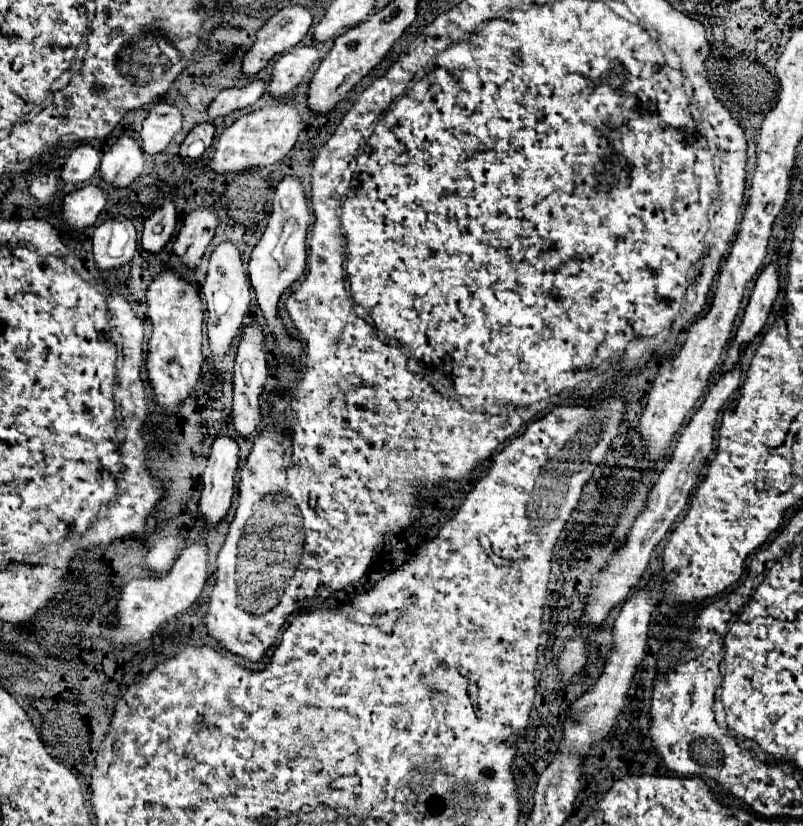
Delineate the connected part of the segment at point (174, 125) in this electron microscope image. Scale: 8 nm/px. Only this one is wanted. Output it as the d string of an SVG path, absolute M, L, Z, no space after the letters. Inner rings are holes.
M157 103L151 107L141 129L141 147L147 155L155 155L167 149L173 137L181 131L183 115L175 105Z

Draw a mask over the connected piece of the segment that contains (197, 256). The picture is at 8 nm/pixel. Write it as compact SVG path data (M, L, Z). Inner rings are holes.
M211 205L191 211L185 217L183 227L173 241L173 253L181 257L183 265L191 269L197 267L217 227L219 227L219 213Z

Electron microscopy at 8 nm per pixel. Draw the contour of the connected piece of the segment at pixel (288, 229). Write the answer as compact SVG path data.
M287 175L279 181L273 197L273 211L269 215L267 229L263 231L261 241L251 253L249 261L249 279L257 295L257 303L267 319L267 327L271 329L271 335L277 341L277 351L289 357L289 363L299 363L301 355L301 345L299 341L291 339L281 325L281 319L277 315L277 305L281 295L303 275L305 265L307 265L307 229L311 225L311 209L307 201L307 193L301 185L301 181L295 175Z

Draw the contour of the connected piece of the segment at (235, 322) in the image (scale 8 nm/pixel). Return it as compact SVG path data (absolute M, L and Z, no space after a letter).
M223 241L213 249L207 265L207 277L201 291L205 295L205 311L207 311L205 325L209 333L209 347L215 355L223 355L229 351L231 341L237 337L243 325L243 317L249 313L249 301L251 301L245 263L241 259L241 251L233 243Z

